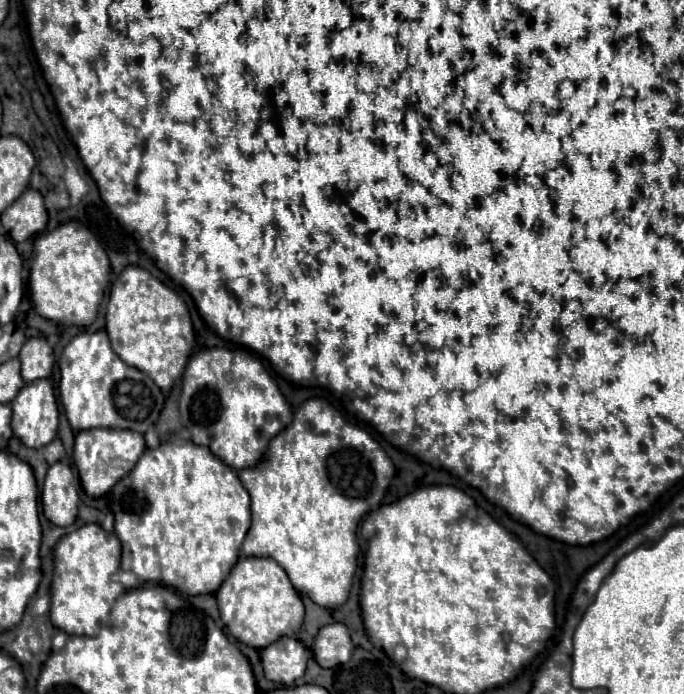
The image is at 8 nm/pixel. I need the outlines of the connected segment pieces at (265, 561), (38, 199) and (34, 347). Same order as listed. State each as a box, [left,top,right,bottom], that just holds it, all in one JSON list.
[[217,556,305,648],[1,188,47,242],[19,338,53,382]]

